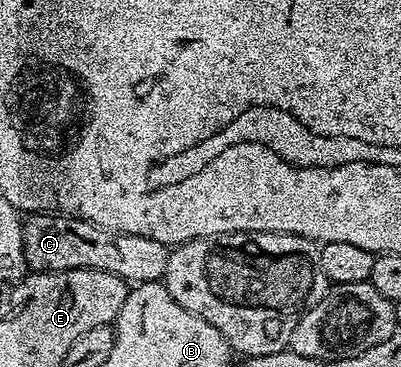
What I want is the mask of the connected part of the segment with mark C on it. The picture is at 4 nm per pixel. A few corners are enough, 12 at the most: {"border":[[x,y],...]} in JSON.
{"border":[[29,213],[36,273],[97,269],[163,282],[170,249],[63,213]]}

